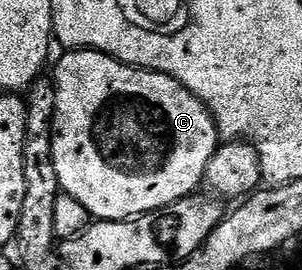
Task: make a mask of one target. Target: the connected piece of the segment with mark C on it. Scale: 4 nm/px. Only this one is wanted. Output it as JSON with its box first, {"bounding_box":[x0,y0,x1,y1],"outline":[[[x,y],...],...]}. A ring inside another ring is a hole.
{"bounding_box":[52,50,218,220],"outline":[[[68,50],[56,64],[54,79],[56,81],[56,113],[52,119],[52,148],[54,167],[58,174],[61,189],[69,192],[96,220],[131,220],[133,216],[144,216],[147,212],[156,212],[159,208],[170,206],[174,202],[193,195],[201,187],[204,171],[210,158],[218,147],[216,121],[204,103],[186,86],[179,84],[161,72],[151,72],[148,68],[132,68],[105,52],[91,50]]]}

